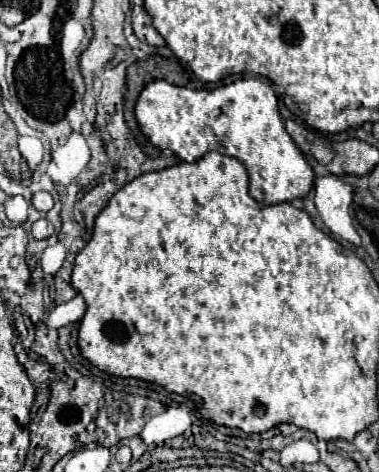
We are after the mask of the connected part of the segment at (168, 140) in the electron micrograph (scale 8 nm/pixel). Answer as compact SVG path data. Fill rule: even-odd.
M242 78L220 88L191 89L154 80L140 92L136 120L154 146L172 150L184 162L198 162L212 150L238 158L250 174L250 196L260 204L306 198L314 186L316 174L288 136L278 112L278 98L268 82Z

